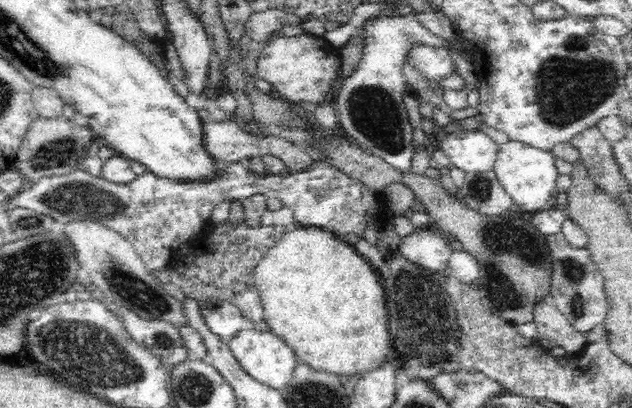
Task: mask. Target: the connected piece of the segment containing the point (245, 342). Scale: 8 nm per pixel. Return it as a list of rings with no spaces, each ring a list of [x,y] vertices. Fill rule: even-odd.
[[[242,329],[228,341],[228,344],[242,369],[248,375],[251,375],[254,380],[276,390],[282,390],[292,381],[293,371],[298,361],[296,354],[281,337],[270,330]]]

